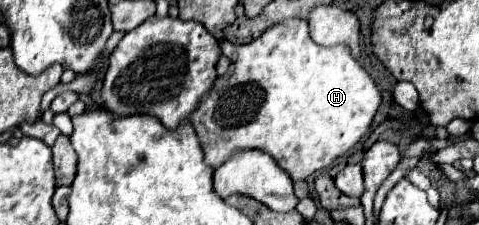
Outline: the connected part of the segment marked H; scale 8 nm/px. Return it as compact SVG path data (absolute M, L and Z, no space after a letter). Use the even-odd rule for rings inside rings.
M303 19L281 21L247 45L221 41L221 49L231 65L223 77L215 79L209 95L203 97L201 105L191 113L191 123L205 151L205 163L211 169L217 169L237 151L261 149L269 153L293 181L305 181L311 173L329 167L339 155L347 153L369 131L381 105L377 85L351 55L349 47L319 47L309 37L309 27Z

